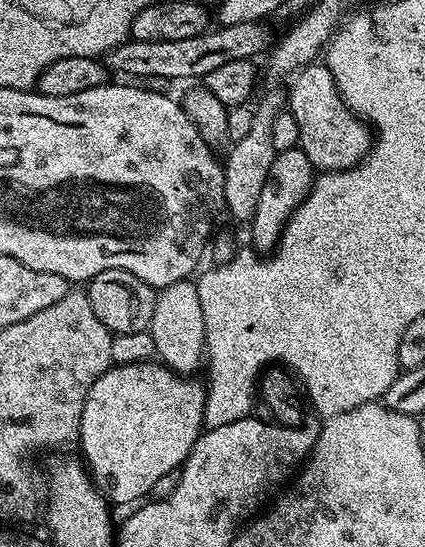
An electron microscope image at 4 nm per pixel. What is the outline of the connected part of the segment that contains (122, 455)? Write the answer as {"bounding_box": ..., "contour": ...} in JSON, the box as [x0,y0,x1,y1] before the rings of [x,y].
{"bounding_box":[78,360,205,505],"contour":[[[151,360],[132,362],[129,365],[113,364],[90,387],[80,420],[78,446],[90,476],[105,501],[116,505],[140,503],[151,494],[154,483],[162,475],[177,472],[192,453],[194,443],[200,438],[204,423],[205,386],[169,369],[163,363]]]}

